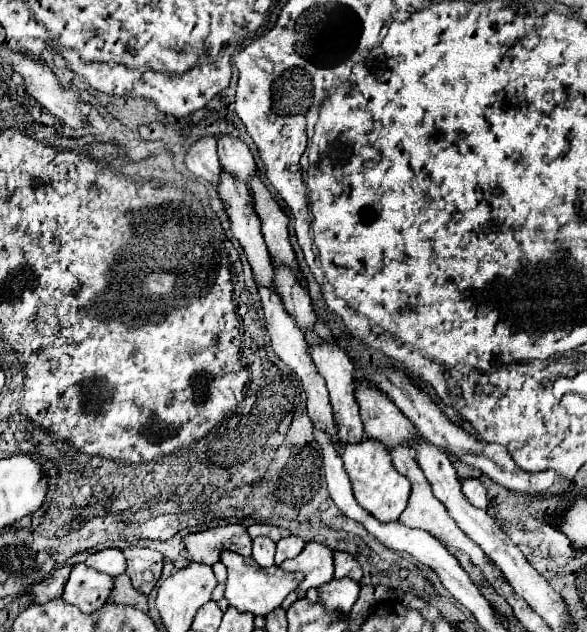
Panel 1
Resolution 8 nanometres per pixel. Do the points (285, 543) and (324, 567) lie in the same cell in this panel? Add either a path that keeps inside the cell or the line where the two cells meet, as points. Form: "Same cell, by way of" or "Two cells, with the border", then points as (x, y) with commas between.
Two cells, with the border (280, 565), (283, 564), (286, 560), (298, 556), (298, 554), (302, 552), (304, 546), (306, 546), (307, 543)

